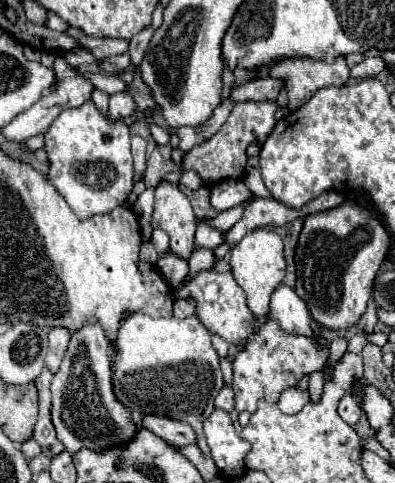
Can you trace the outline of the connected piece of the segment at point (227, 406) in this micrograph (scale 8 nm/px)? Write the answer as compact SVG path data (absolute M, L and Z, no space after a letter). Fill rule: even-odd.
M224 385L222 387L222 391L218 393L214 405L216 405L216 409L222 409L226 413L230 413L234 409L234 391L232 391L230 385Z

